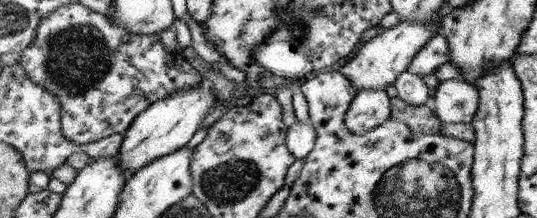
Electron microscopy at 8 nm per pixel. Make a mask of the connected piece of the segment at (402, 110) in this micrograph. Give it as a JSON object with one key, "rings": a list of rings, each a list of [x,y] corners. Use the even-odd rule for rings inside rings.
{"rings":[[[391,98],[391,119],[403,121],[415,134],[429,134],[441,132],[443,122],[435,116],[429,104],[423,106],[409,106],[402,98]]]}

